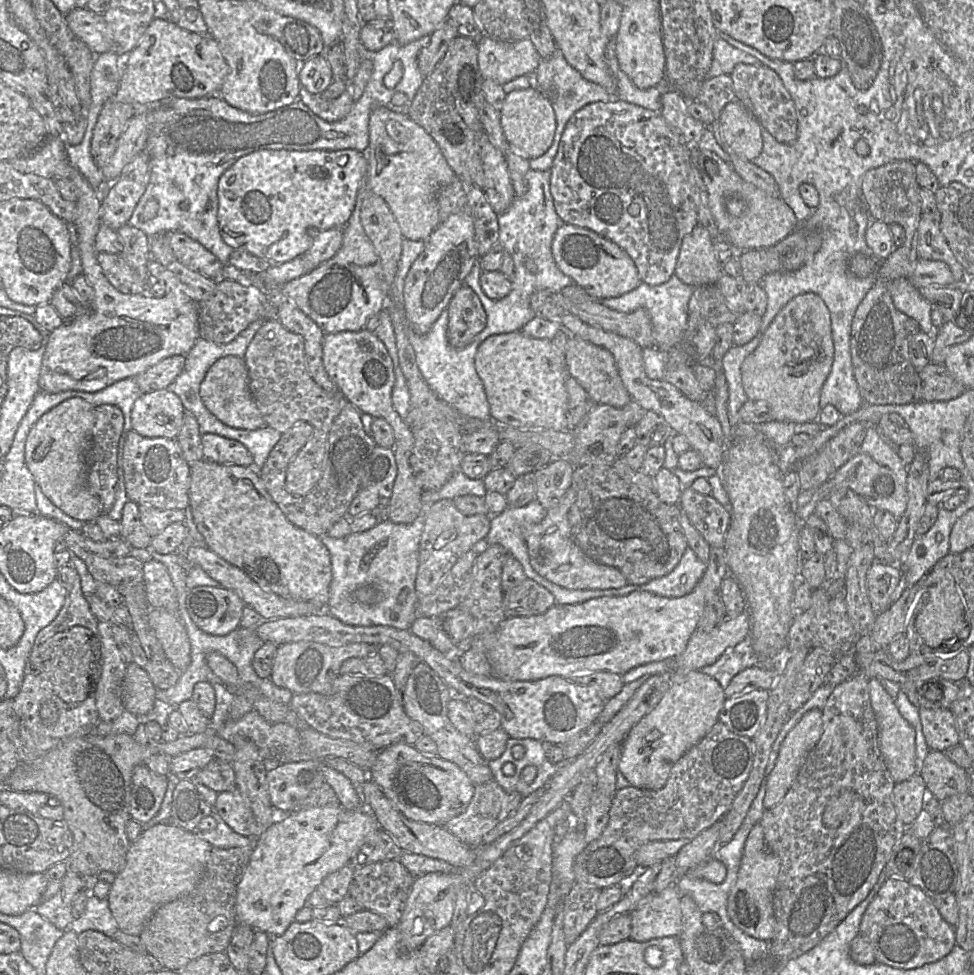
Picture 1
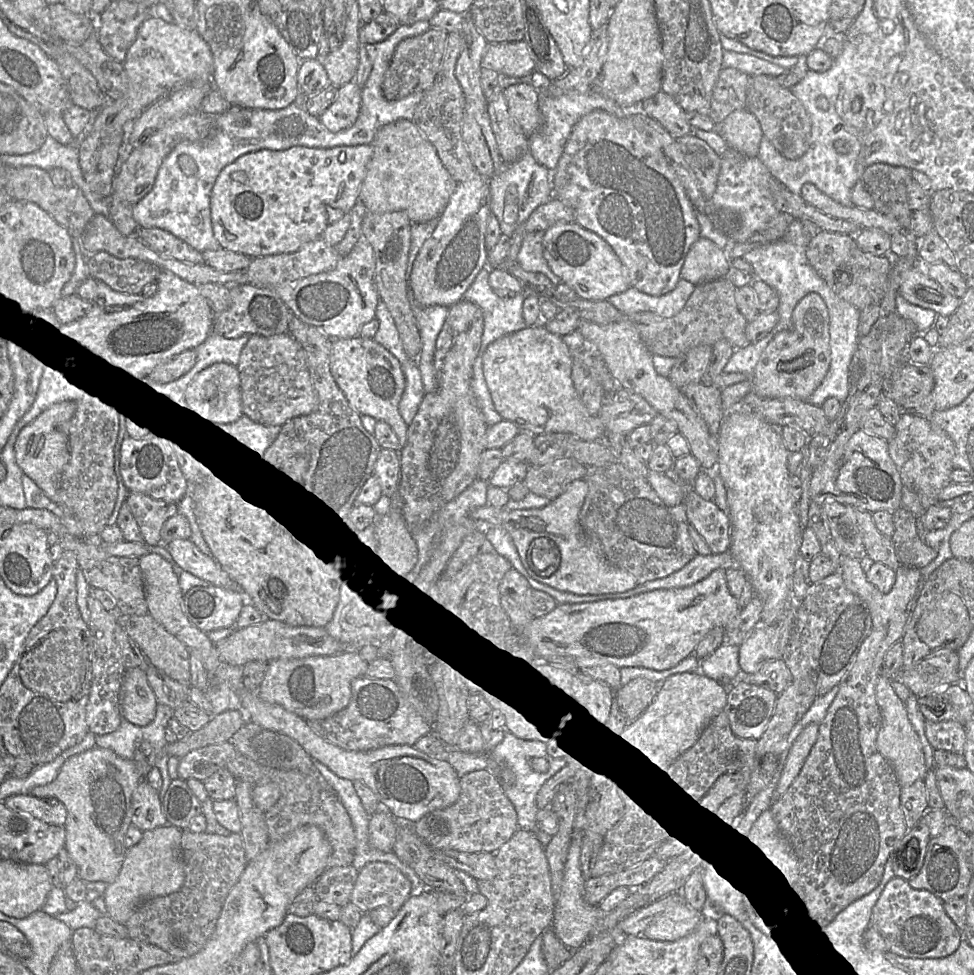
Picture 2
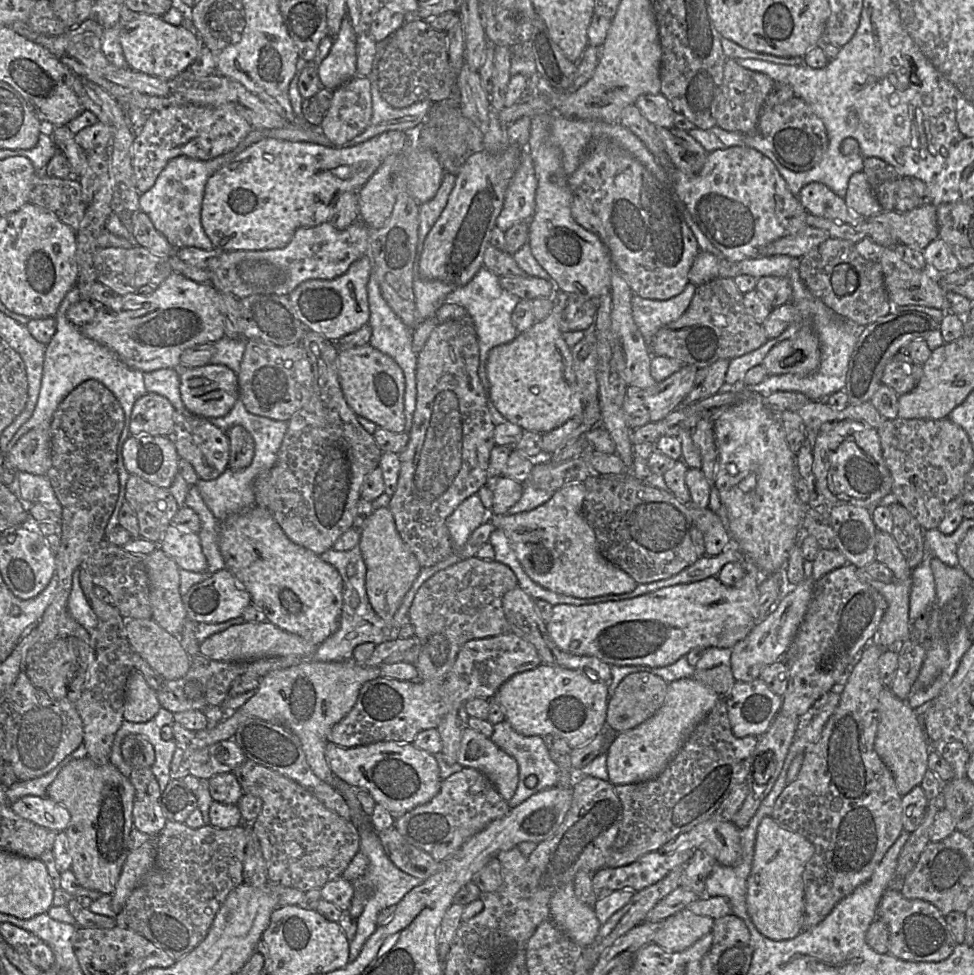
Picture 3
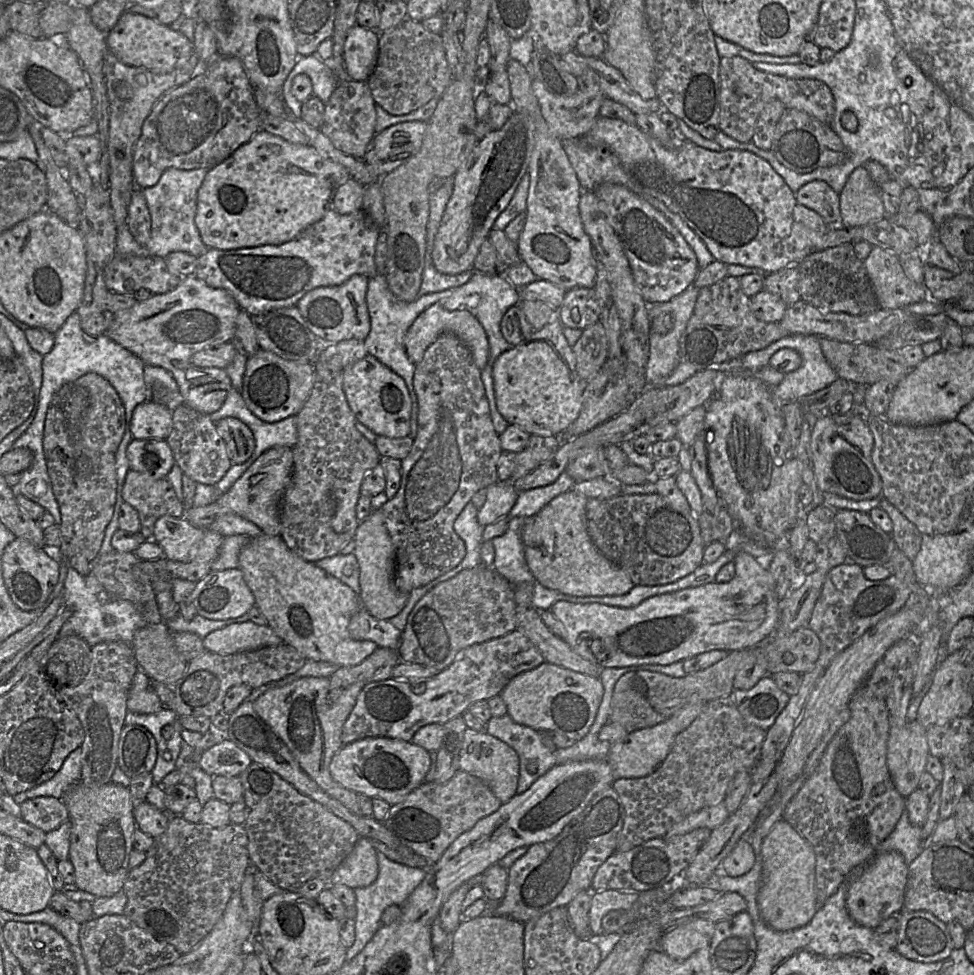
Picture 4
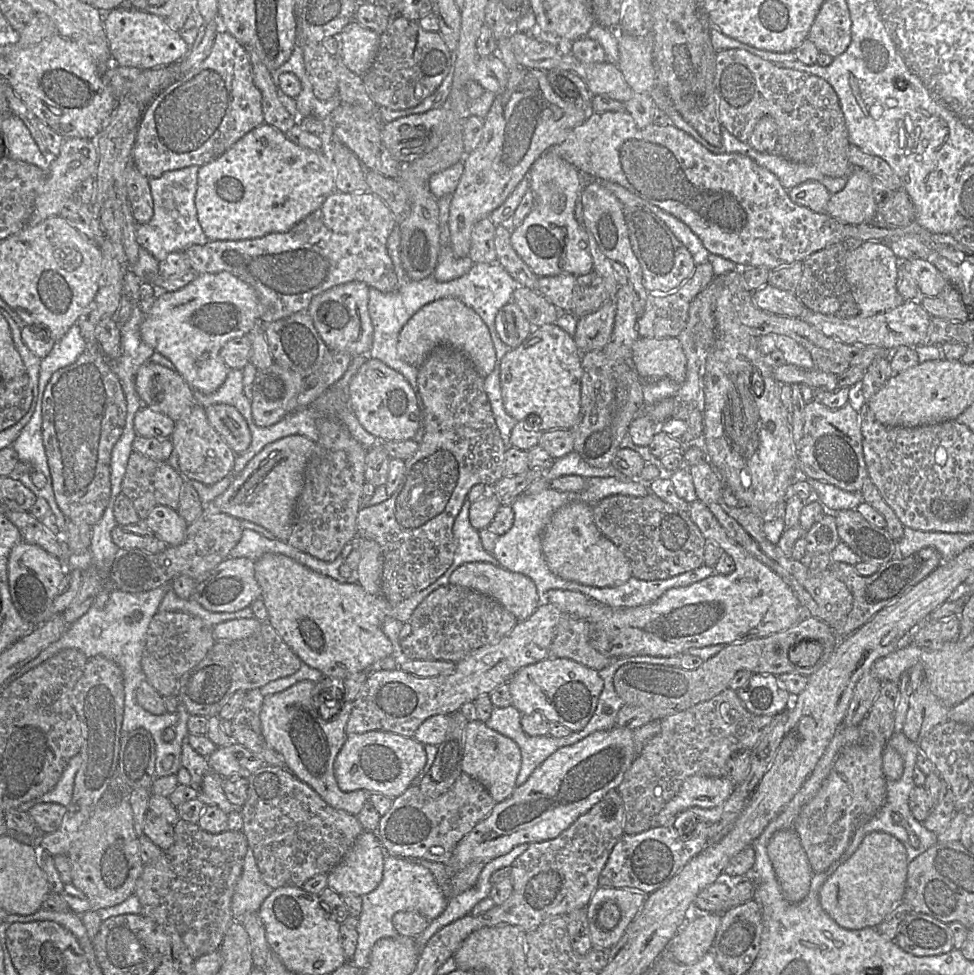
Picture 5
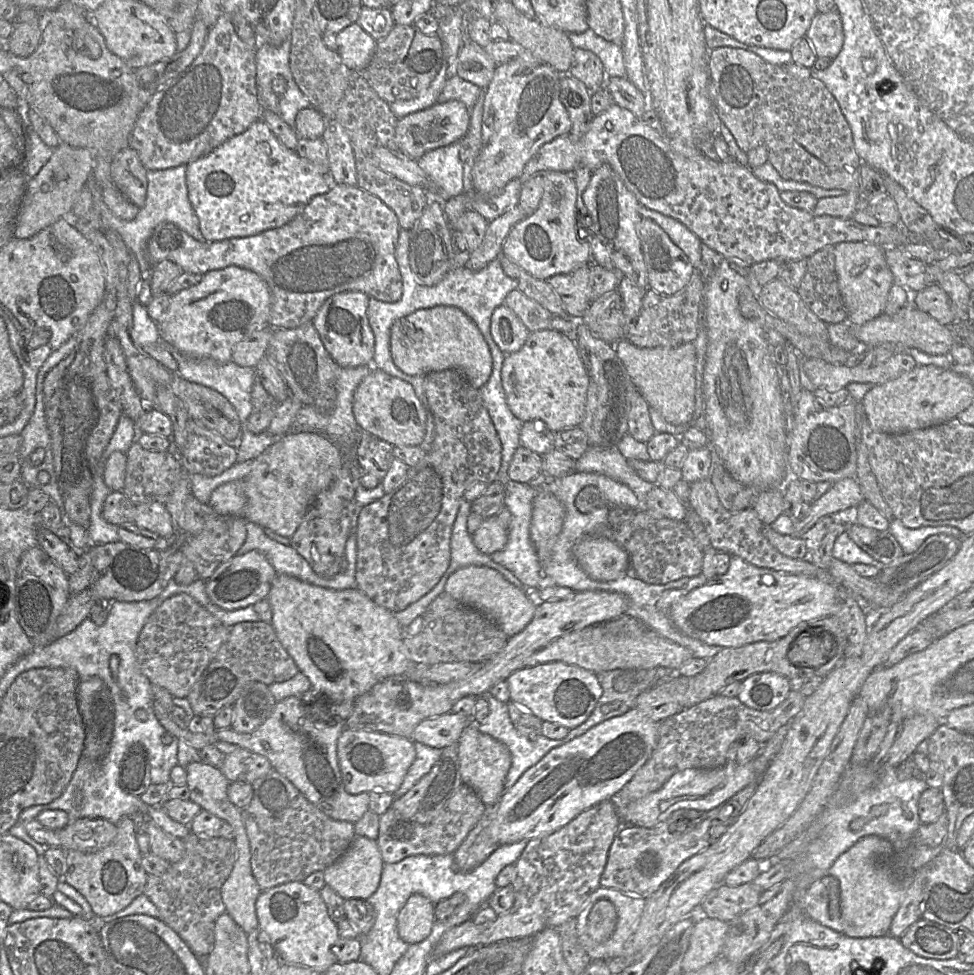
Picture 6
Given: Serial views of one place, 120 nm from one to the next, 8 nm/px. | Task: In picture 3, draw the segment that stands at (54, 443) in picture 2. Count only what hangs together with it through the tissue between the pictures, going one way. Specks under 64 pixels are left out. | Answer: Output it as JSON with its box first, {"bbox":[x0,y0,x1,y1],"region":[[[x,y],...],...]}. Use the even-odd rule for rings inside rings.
{"bbox":[5,424,52,475],"region":[[[41,424],[26,434],[5,454],[5,466],[15,471],[47,475],[52,465],[50,424]]]}

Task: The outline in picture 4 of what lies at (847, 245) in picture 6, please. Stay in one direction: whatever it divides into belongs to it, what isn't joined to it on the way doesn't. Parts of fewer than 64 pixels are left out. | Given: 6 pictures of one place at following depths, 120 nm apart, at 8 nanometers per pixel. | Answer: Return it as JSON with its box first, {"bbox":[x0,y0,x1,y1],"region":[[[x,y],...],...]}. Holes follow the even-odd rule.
{"bbox":[863,247,928,309],"region":[[[872,247],[863,263],[880,309],[904,309],[928,298],[925,286],[905,275],[895,253]]]}

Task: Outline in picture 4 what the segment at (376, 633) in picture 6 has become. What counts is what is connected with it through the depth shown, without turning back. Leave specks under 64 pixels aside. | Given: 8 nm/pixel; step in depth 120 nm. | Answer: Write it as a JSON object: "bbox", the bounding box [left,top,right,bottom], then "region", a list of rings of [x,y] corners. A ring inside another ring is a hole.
{"bbox":[238,533,379,667],"region":[[[262,533],[252,537],[240,552],[238,568],[255,597],[255,605],[267,619],[267,625],[282,639],[283,644],[296,649],[306,661],[325,661],[338,667],[355,666],[379,647],[373,641],[353,640],[349,635],[350,619],[362,606],[359,595],[338,578],[291,551],[281,536]]]}

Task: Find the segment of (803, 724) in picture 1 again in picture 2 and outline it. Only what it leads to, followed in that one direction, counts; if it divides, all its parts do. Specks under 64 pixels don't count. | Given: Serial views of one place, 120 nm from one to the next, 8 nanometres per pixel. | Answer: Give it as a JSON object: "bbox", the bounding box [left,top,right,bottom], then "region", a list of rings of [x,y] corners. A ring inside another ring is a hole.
{"bbox":[773,724,819,802],"region":[[[808,724],[792,743],[780,779],[773,793],[773,802],[778,800],[798,776],[818,736],[819,724]]]}

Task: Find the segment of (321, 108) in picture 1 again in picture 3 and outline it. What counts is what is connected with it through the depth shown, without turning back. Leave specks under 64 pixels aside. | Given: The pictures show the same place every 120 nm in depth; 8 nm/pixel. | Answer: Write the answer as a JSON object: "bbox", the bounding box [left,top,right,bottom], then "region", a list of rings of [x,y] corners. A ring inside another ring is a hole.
{"bbox":[320,76,372,147],"region":[[[356,76],[333,90],[320,127],[332,146],[342,147],[369,126],[372,118],[370,81]]]}

